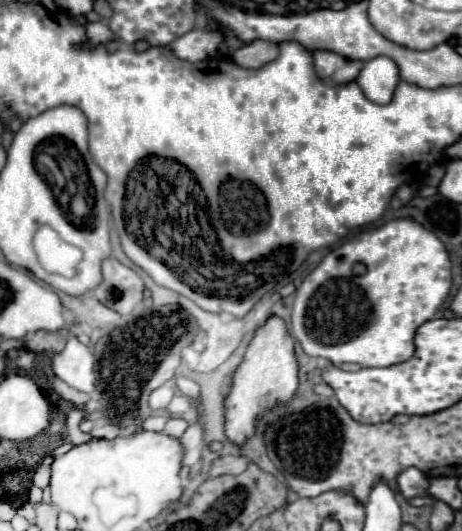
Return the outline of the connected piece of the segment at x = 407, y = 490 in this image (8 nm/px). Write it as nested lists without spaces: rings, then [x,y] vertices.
[[[405,469],[397,475],[397,489],[407,499],[417,497],[417,495],[425,495],[427,487],[429,487],[429,479],[419,469]]]

